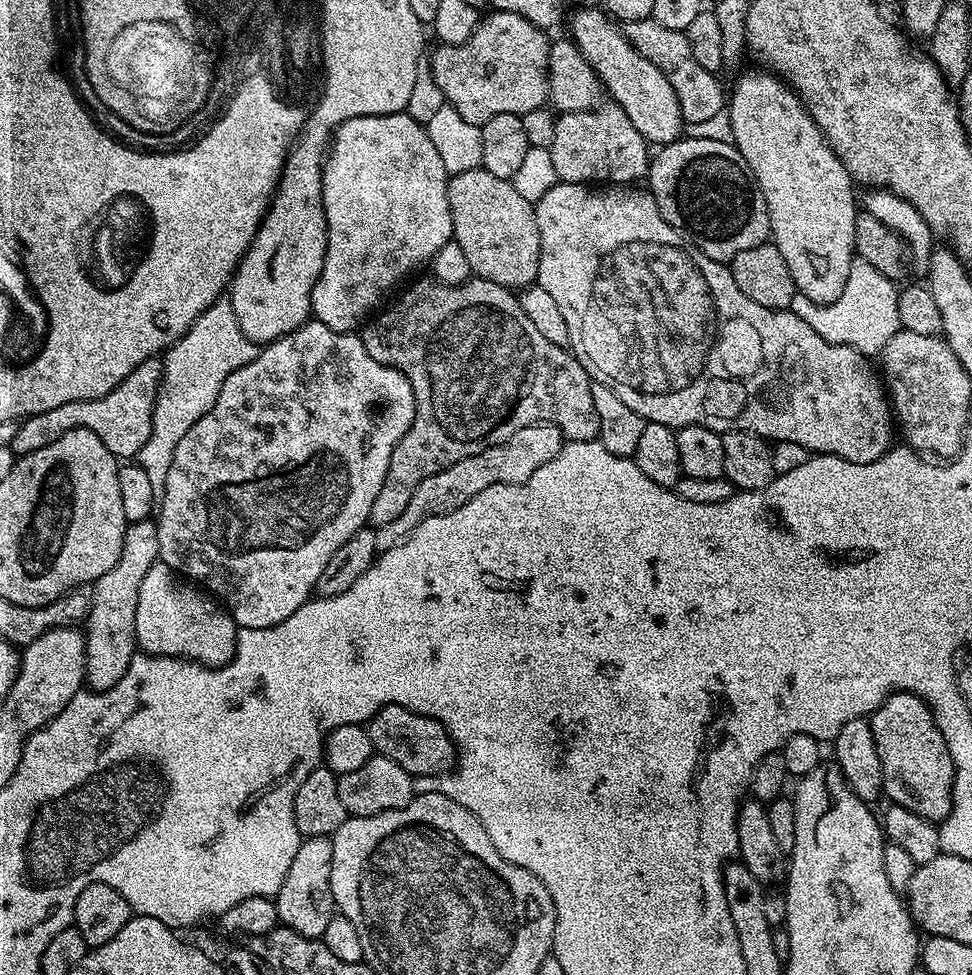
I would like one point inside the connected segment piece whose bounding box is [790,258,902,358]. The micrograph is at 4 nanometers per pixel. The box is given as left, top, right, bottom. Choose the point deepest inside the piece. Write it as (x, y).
(865, 316)

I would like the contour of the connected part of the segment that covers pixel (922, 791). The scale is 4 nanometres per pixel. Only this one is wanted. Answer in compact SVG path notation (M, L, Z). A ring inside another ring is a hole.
M894 692L876 707L870 723L874 746L878 746L878 762L882 762L883 795L889 796L887 799L893 804L922 814L922 818L945 820L952 805L954 762L928 703L909 692Z

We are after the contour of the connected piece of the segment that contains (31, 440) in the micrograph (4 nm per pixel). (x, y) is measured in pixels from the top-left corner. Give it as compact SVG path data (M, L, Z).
M153 358L142 362L133 372L126 374L126 378L118 382L118 386L110 390L110 394L102 394L102 398L66 402L66 406L54 406L54 410L27 417L17 427L10 447L17 457L21 457L28 452L42 450L42 446L50 446L50 442L58 442L58 438L62 438L62 434L70 430L85 428L102 438L102 446L106 446L110 454L118 458L135 458L142 446L146 446L146 438L150 438L152 415L163 373L163 363Z

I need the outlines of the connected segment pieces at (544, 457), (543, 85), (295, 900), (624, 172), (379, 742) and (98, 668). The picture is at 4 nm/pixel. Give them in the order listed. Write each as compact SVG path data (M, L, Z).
M542 422L541 424L531 424L526 426L526 430L518 430L514 438L510 438L504 444L499 444L493 448L482 450L482 454L474 454L470 458L462 458L462 462L454 462L454 466L446 466L446 470L438 470L438 474L430 474L418 490L414 490L414 498L394 518L394 522L386 522L386 526L375 529L377 553L390 550L394 545L401 544L412 531L426 518L431 516L441 516L447 512L454 511L458 506L470 502L474 494L486 490L495 484L521 484L538 470L538 466L546 466L558 450L566 443L566 437L556 424Z
M489 11L481 19L480 25L466 42L461 44L440 44L433 54L430 67L434 74L434 82L438 82L438 90L442 90L444 99L466 122L485 124L494 114L514 114L524 116L530 110L538 110L549 103L548 98L548 49L545 29L534 26L522 14Z
M309 836L301 839L298 854L294 854L294 862L290 862L290 870L284 876L284 885L274 897L283 927L311 940L323 937L326 926L330 926L330 918L337 911L330 886L333 858L334 850L329 837Z
M601 103L590 112L562 112L557 115L554 126L554 142L550 142L550 159L554 162L557 181L566 184L589 186L632 186L648 175L650 163L649 141L638 134L636 124L616 104Z
M388 704L380 708L372 719L367 721L366 727L372 739L373 749L379 755L390 758L402 766L412 777L436 776L439 772L453 771L458 760L456 745L448 735L444 725L434 718L411 712L401 704Z
M155 519L128 525L122 538L122 554L118 562L102 574L92 585L92 605L84 633L84 684L91 691L105 692L112 688L126 674L130 662L138 654L136 643L136 615L138 614L138 590L142 578L150 571L150 566L157 564L160 558L158 550L158 530Z

